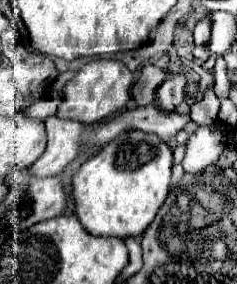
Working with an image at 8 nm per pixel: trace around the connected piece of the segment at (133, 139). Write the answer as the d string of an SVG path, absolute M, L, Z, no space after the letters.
M131 130L111 140L73 176L75 216L93 236L137 238L155 218L169 194L173 152L155 134Z

